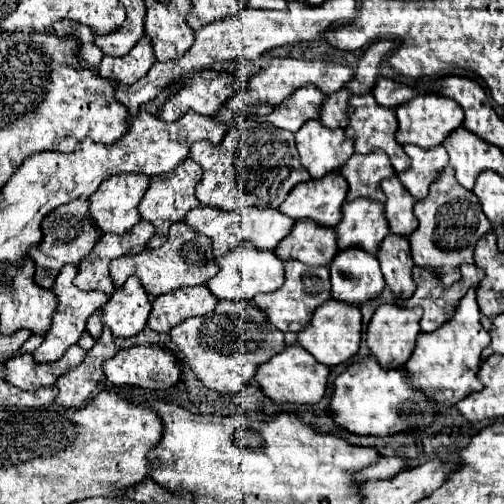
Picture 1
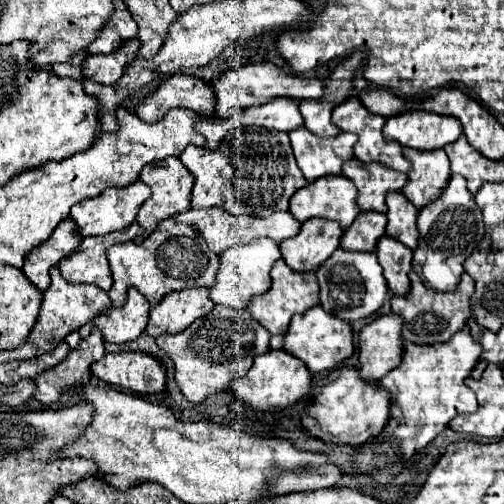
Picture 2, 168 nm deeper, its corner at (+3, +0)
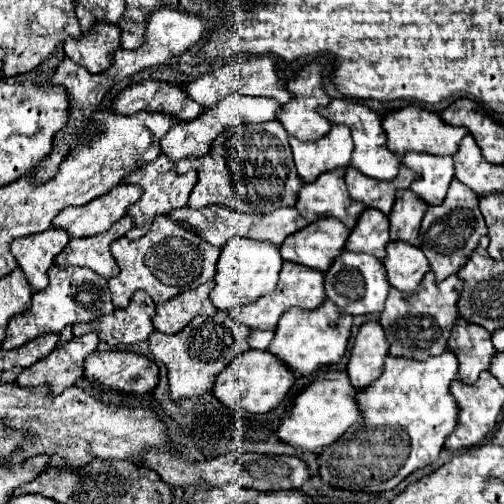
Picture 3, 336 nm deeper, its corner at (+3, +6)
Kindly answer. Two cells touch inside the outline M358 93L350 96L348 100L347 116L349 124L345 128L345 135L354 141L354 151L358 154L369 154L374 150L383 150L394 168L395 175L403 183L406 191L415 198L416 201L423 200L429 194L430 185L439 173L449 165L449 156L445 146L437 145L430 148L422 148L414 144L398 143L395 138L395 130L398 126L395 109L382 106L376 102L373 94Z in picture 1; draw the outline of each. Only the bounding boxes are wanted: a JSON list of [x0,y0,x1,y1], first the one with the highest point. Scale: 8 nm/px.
[[345,92,411,175],[398,144,449,201]]

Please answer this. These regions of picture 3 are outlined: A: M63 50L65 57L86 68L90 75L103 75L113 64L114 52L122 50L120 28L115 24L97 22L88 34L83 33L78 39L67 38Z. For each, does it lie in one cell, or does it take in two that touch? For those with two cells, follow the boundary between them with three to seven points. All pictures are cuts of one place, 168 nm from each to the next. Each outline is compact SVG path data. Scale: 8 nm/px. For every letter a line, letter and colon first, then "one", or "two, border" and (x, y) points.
A: one

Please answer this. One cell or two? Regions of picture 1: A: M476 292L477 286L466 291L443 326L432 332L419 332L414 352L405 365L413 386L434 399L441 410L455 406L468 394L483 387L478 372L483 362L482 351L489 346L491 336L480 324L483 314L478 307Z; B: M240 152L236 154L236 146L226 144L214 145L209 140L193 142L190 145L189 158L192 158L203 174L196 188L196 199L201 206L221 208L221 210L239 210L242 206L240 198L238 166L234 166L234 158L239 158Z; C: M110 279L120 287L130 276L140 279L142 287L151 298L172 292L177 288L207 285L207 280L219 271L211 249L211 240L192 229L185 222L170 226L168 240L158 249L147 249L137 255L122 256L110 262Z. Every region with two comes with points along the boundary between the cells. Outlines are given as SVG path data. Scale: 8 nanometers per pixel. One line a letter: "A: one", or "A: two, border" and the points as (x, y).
A: one
B: one
C: one

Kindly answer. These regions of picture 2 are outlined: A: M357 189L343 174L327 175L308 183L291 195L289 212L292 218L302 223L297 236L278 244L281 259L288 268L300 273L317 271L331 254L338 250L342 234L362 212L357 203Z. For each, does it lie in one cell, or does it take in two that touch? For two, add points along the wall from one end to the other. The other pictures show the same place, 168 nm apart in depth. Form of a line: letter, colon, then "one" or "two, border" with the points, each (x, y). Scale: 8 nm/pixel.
A: two, border (302, 223), (311, 217), (326, 217), (335, 221), (344, 230)

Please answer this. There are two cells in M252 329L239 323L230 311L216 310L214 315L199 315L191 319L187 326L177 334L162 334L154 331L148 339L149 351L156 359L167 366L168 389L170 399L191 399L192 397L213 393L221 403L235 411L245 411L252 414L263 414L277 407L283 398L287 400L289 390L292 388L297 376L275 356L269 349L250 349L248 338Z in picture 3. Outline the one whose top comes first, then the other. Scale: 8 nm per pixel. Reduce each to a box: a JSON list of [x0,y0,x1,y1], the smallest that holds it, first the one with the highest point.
[[148,310,252,399],[211,349,296,414]]

